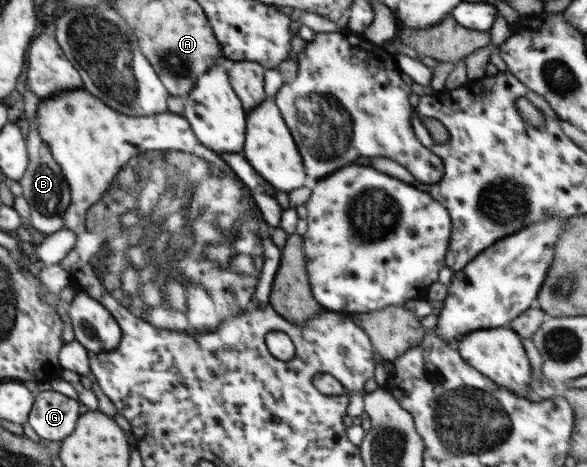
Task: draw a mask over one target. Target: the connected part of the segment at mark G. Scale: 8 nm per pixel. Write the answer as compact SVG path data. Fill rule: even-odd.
M41 385L35 393L28 422L40 438L53 443L67 438L75 430L79 417L77 399Z

